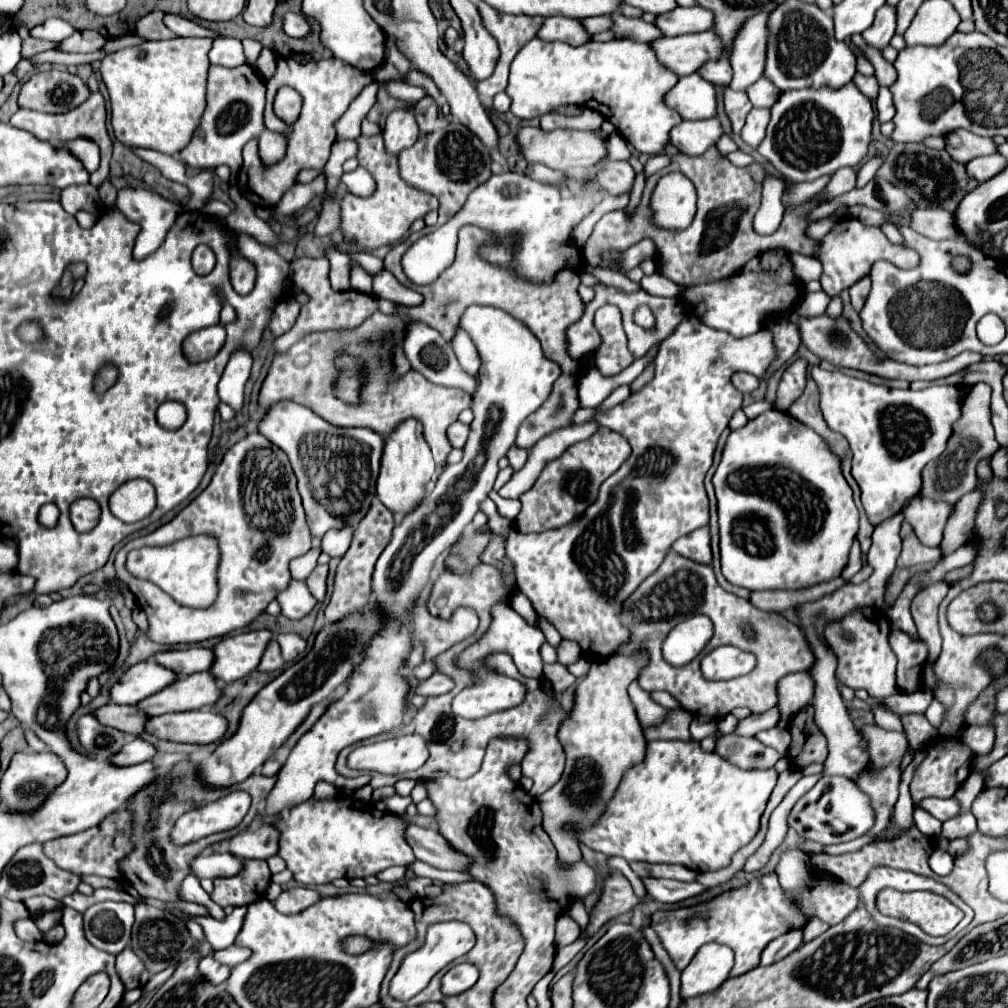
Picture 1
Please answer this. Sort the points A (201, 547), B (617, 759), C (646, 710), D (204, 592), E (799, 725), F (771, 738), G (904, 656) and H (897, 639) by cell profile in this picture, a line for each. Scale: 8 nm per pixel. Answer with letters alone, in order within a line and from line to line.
A D
B
C
E
F
G H

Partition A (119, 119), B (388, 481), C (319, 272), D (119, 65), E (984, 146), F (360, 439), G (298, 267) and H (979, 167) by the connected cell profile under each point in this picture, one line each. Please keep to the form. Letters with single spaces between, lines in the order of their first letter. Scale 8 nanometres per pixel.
A D
B
C G
E
F
H

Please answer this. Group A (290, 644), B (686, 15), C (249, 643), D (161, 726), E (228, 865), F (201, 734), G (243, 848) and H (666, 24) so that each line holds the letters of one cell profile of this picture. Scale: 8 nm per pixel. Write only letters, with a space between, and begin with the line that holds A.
A
B H
C
D F
E
G

